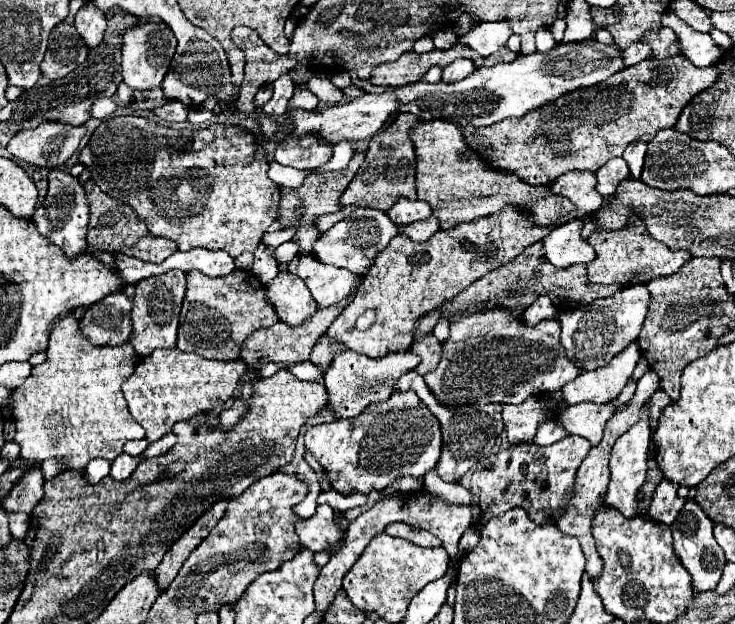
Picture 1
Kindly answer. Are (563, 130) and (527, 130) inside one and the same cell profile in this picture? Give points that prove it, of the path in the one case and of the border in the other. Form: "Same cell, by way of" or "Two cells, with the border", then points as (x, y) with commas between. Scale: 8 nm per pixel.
Same cell, by way of (545, 127)

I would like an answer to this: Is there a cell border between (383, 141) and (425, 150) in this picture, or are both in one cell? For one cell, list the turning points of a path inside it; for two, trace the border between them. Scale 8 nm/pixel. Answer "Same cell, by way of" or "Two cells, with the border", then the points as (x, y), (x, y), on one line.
Two cells, with the border (417, 199), (415, 185), (416, 153), (414, 152), (410, 132), (418, 122), (421, 122)

